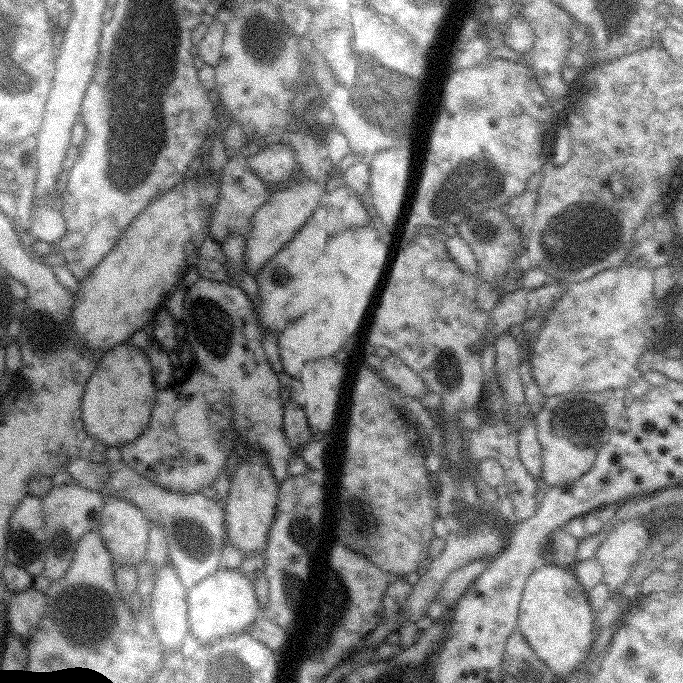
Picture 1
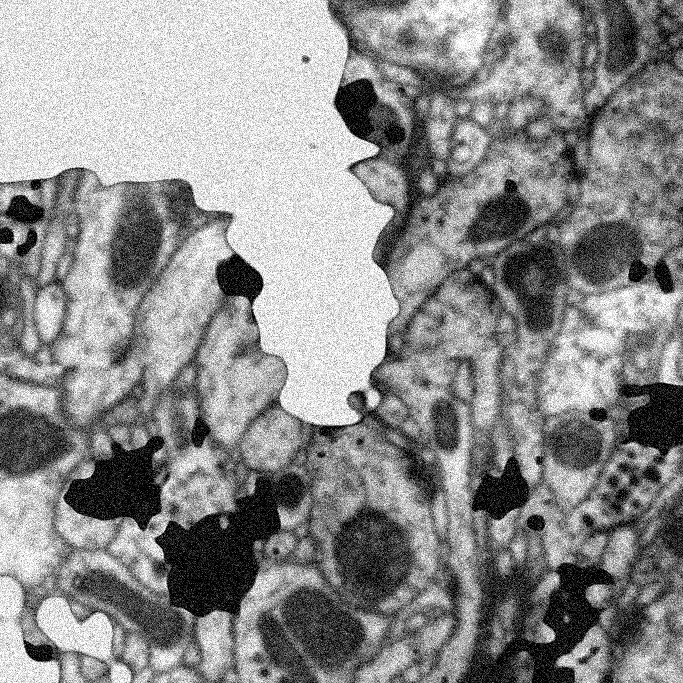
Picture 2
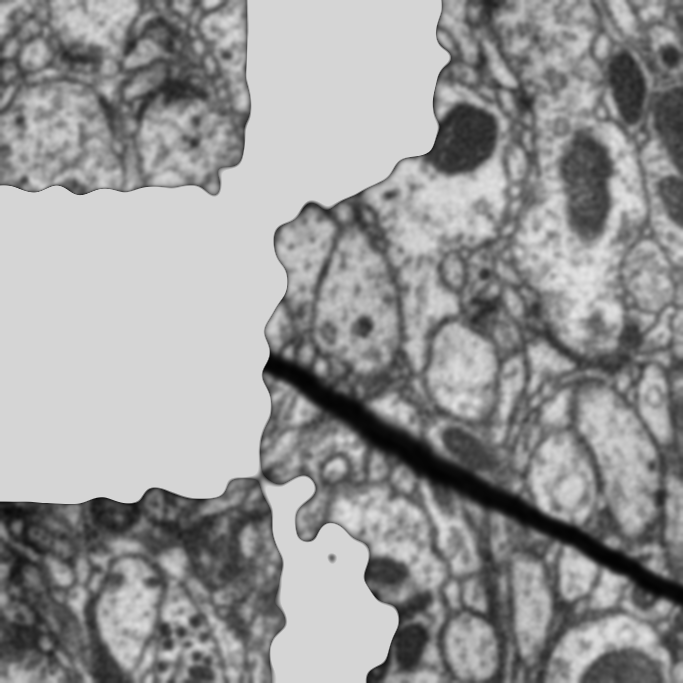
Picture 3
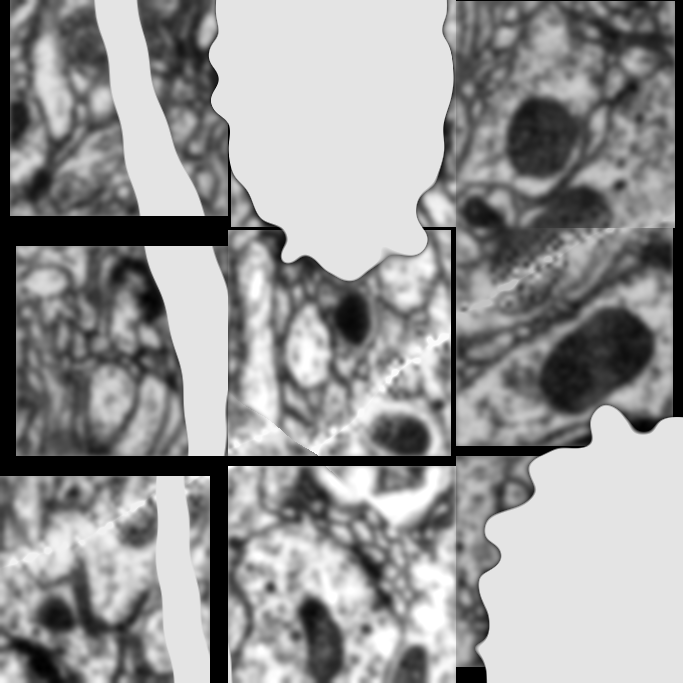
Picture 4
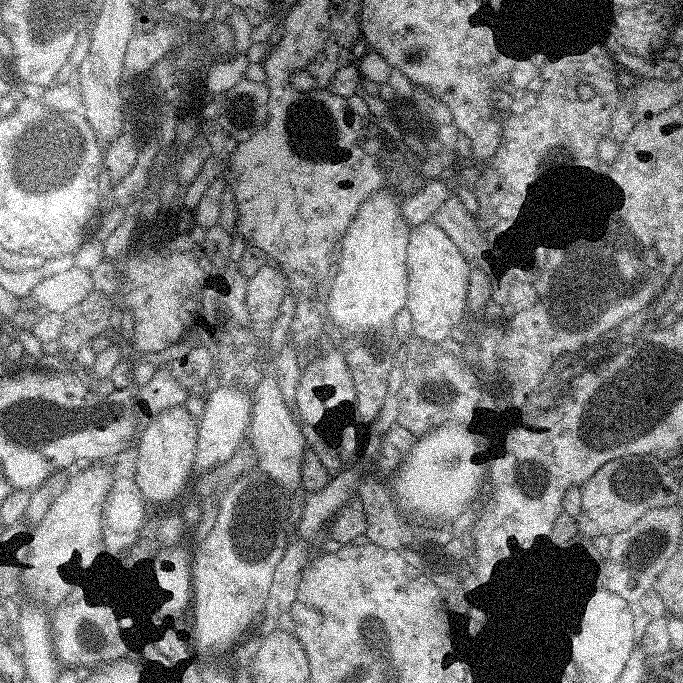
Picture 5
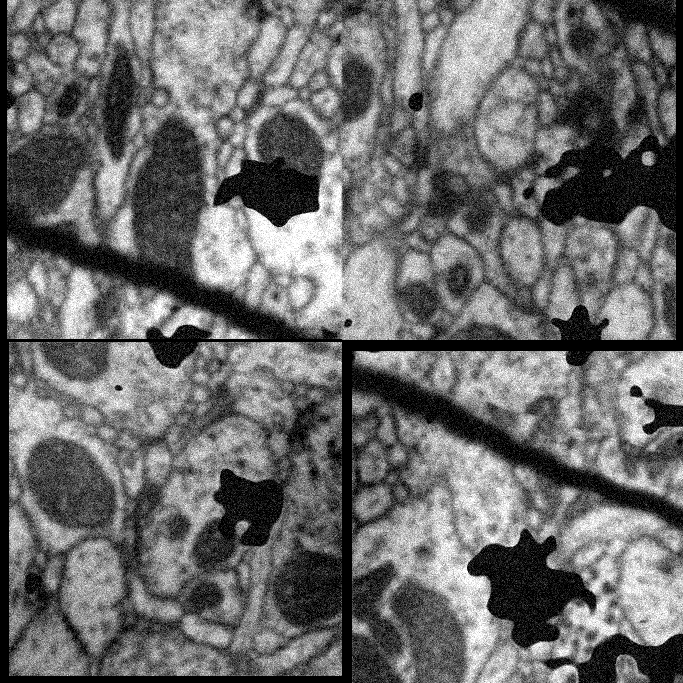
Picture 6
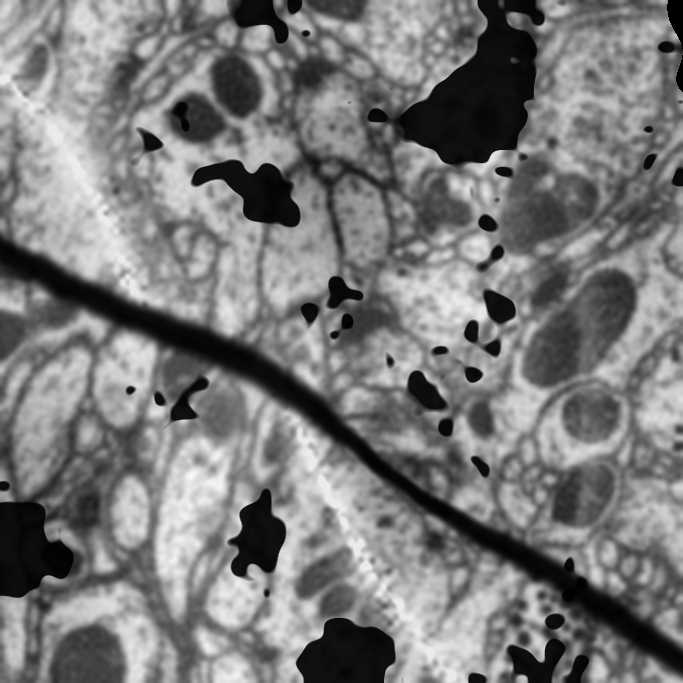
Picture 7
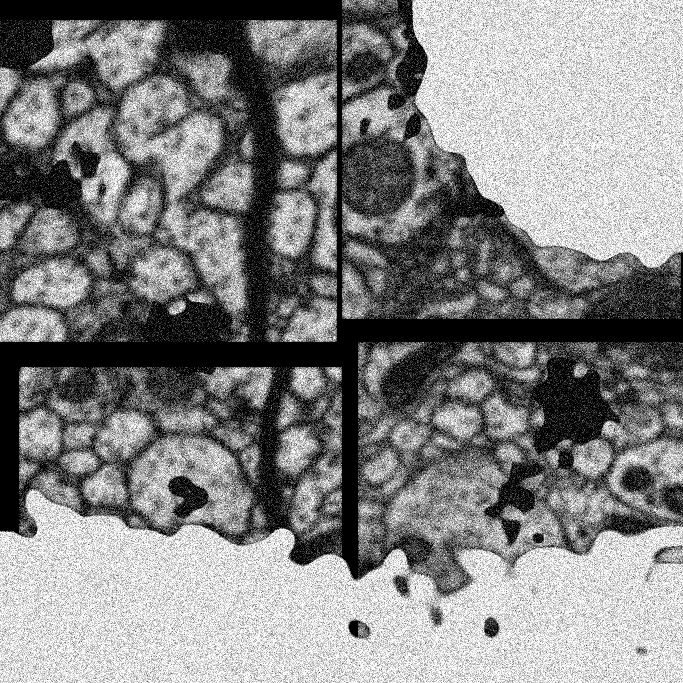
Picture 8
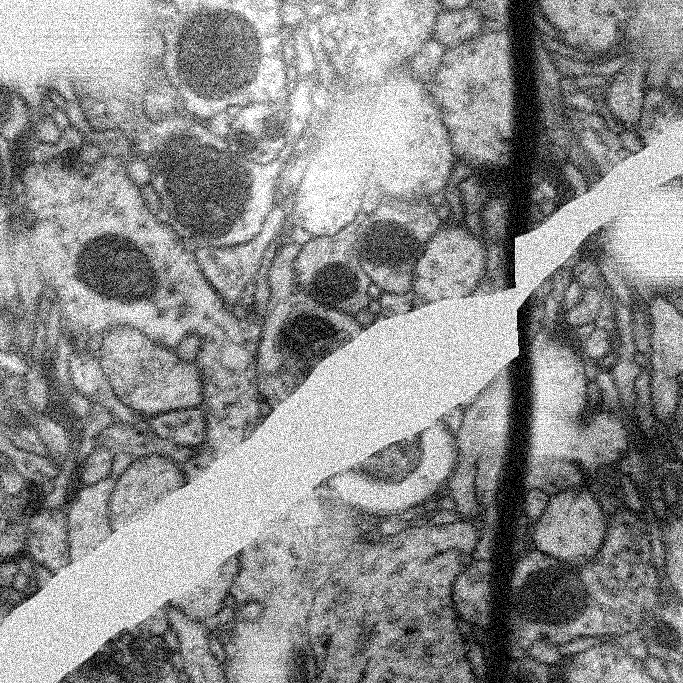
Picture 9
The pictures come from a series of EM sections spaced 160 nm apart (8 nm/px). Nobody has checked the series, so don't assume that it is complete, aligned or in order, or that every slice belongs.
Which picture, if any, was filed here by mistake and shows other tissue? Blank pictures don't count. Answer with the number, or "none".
8

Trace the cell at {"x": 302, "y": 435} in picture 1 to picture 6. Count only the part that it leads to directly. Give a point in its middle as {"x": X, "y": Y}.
{"x": 670, "y": 102}

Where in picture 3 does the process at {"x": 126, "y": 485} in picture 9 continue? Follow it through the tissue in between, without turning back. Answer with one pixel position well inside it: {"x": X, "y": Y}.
{"x": 125, "y": 613}

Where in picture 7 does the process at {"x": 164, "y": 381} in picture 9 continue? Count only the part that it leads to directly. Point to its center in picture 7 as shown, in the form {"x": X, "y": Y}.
{"x": 586, "y": 423}

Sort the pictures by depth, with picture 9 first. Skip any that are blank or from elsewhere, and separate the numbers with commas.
9, 4, 5, 7, 3, 6, 1, 2

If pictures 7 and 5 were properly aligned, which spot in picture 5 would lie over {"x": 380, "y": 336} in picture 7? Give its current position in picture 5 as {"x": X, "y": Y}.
{"x": 442, "y": 386}

